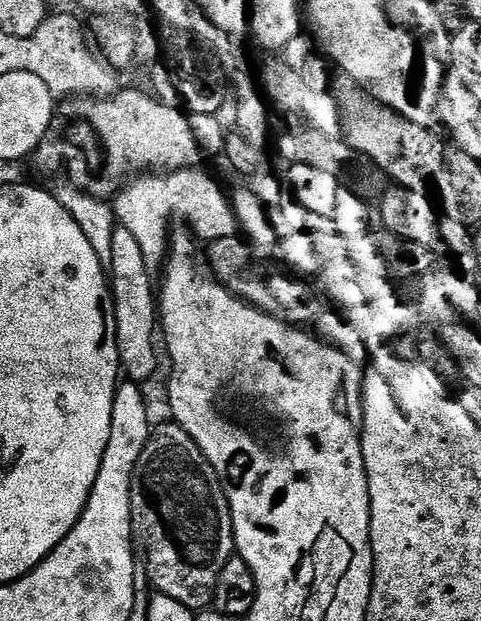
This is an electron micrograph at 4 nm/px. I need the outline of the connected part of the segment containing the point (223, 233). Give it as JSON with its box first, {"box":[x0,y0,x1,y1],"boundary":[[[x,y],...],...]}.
{"box":[52,170,270,269],"boundary":[[[198,170],[139,174],[131,178],[113,196],[114,211],[109,207],[111,205],[109,202],[98,199],[95,195],[85,195],[83,191],[78,191],[69,185],[53,188],[52,193],[58,198],[60,205],[64,205],[72,221],[80,225],[84,237],[88,239],[88,245],[92,245],[92,249],[100,257],[109,256],[112,249],[112,233],[117,223],[117,226],[128,229],[128,233],[136,237],[136,242],[140,245],[140,253],[143,254],[146,266],[150,269],[156,268],[157,263],[159,266],[163,262],[164,252],[168,247],[166,226],[169,225],[170,219],[179,219],[180,222],[187,223],[182,225],[189,228],[199,240],[202,238],[206,239],[205,241],[223,239],[229,235],[237,236],[238,223],[247,231],[245,234],[251,240],[262,239],[269,233],[270,223],[266,220],[266,211],[252,192],[236,192],[233,207],[229,197],[208,176]]]}

